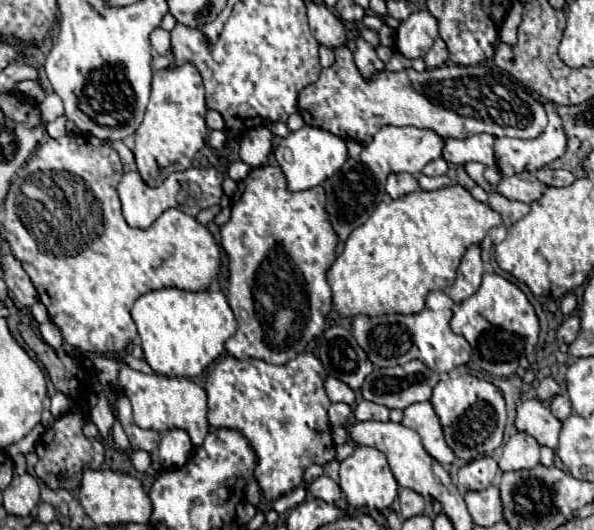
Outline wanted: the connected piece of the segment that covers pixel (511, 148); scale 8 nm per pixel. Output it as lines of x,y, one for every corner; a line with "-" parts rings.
546,102
548,126
544,134
534,140
518,140
518,138
496,138
496,152
500,156
498,168
502,176
510,176
512,172
536,172
550,162
558,160
568,146
568,134
564,130
562,118
554,110
552,102

